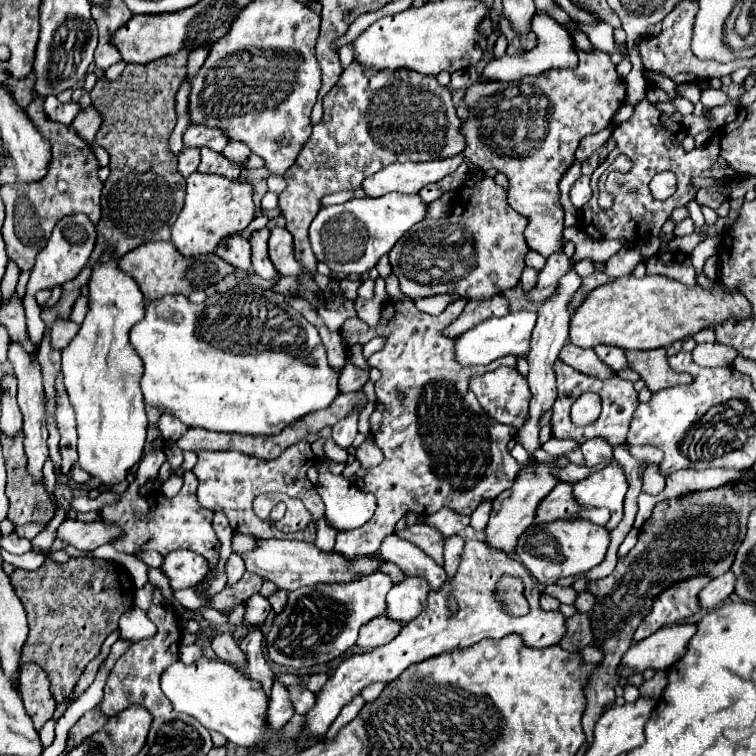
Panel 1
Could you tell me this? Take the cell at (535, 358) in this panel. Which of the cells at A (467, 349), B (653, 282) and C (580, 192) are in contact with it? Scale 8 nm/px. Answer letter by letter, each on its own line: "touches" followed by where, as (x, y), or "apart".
A: touches (531, 333)
B: touches (568, 327)
C: apart

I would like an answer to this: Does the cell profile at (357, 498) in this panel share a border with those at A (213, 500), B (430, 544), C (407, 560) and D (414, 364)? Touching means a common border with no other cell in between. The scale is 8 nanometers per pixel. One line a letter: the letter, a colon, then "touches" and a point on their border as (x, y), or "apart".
A: touches (320, 498)
B: apart
C: apart
D: touches (374, 511)

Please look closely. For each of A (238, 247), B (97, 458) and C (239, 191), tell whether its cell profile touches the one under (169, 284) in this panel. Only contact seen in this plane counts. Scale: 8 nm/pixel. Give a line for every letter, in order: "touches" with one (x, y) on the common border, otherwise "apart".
A: touches (225, 261)
B: touches (132, 278)
C: touches (186, 255)

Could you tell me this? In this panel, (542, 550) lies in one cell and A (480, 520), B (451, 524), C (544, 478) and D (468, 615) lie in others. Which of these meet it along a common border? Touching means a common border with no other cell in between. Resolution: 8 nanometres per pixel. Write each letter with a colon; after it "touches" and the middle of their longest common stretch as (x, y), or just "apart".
A: apart
B: apart
C: touches (519, 537)
D: touches (526, 568)

